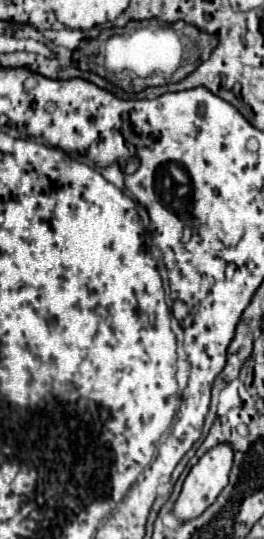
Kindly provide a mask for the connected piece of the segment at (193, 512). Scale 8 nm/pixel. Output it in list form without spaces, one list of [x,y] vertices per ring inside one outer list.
[[[217,445],[191,467],[171,511],[181,523],[199,517],[223,491],[229,481],[231,457],[229,445]]]

